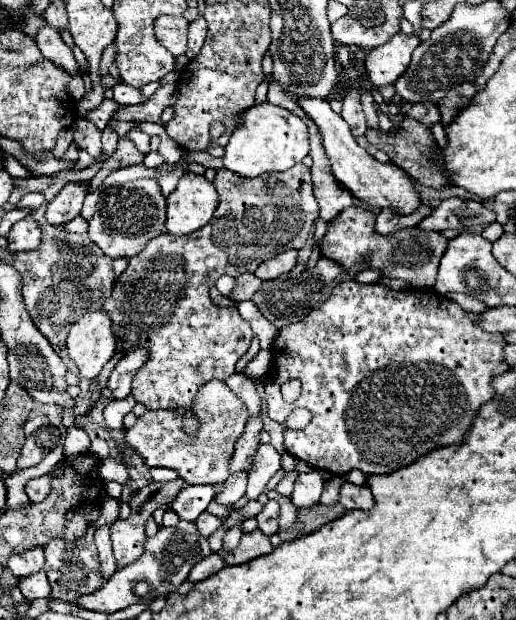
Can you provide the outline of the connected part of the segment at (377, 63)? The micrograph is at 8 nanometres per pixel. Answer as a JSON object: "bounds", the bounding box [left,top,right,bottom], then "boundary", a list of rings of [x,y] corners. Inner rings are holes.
{"bounds":[365,32,421,86],"boundary":[[[397,32],[389,42],[373,48],[365,60],[369,80],[375,86],[395,84],[397,78],[407,70],[411,54],[419,46],[419,42],[421,40],[415,34]]]}

